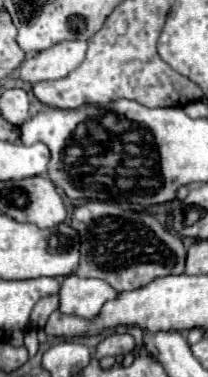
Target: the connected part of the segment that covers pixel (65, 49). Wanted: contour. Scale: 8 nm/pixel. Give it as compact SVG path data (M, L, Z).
M66 40L50 46L48 50L28 58L20 66L20 80L36 84L42 80L58 80L70 74L86 54L86 42Z

